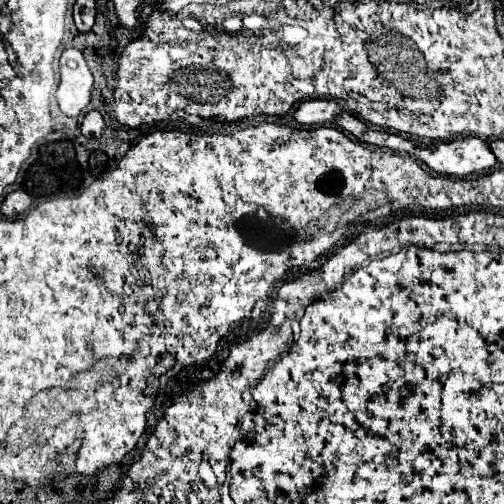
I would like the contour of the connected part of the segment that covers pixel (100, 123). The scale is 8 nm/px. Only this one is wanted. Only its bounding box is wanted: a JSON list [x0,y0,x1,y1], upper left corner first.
[82,110,104,138]

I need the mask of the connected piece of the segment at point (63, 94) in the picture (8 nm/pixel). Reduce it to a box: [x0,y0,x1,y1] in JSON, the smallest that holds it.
[56,50,92,116]

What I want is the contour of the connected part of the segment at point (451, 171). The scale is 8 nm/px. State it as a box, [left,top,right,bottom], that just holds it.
[414,136,498,178]

